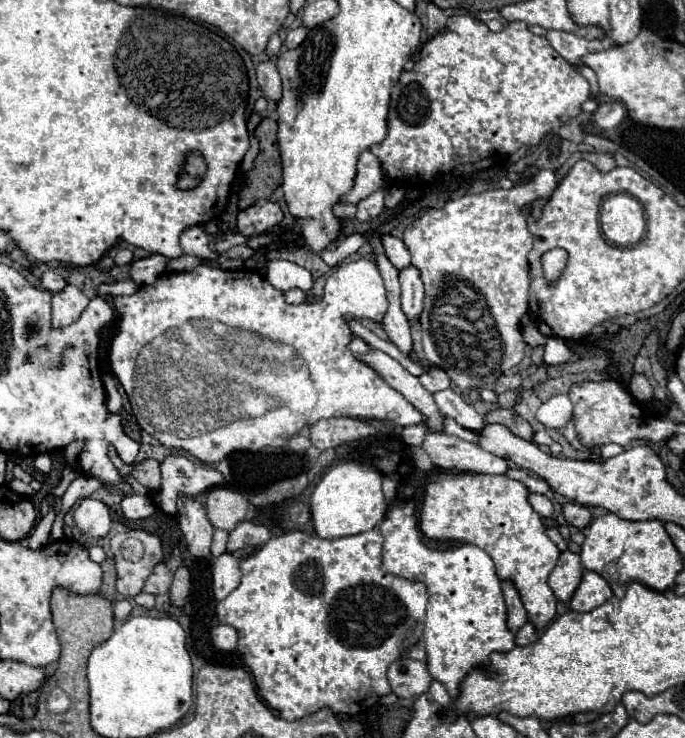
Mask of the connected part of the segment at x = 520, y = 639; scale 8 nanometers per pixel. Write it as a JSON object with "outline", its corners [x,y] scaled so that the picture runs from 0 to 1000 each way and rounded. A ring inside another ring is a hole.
{"outline":[[[766,844],[766,847],[755,855],[755,866],[752,866],[752,871],[764,877],[766,871],[778,871],[778,866],[784,866],[784,852],[781,852],[778,844]]]}

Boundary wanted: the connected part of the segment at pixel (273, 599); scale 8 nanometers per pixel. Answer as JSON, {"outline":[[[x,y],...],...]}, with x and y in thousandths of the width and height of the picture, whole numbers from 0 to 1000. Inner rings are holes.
{"outline":[[[550,714],[542,720],[533,720],[533,722],[524,722],[515,728],[498,728],[498,730],[469,730],[463,725],[448,725],[442,720],[425,720],[410,728],[399,728],[393,736],[387,736],[369,752],[364,752],[361,757],[352,760],[352,774],[355,774],[352,793],[331,812],[317,817],[317,836],[320,836],[320,844],[331,844],[349,855],[346,879],[358,890],[358,901],[366,907],[366,912],[372,917],[375,936],[387,947],[387,953],[396,961],[401,961],[410,972],[428,977],[428,974],[451,969],[451,963],[466,963],[469,958],[480,958],[486,966],[512,966],[512,955],[527,953],[533,944],[539,944],[539,939],[545,939],[547,944],[556,944],[571,936],[571,931],[562,920],[562,909],[565,909],[568,898],[582,893],[585,885],[597,874],[612,869],[612,863],[615,863],[612,850],[620,839],[620,822],[623,822],[623,795],[615,787],[591,787],[580,779],[562,776],[556,771],[556,738],[559,738],[559,728],[550,720]],[[533,915],[545,923],[545,934],[530,931]]]}

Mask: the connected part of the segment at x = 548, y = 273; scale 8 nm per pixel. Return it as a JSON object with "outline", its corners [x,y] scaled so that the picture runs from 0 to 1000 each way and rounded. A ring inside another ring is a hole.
{"outline":[[[819,335],[796,340],[790,346],[790,359],[793,359],[793,375],[799,378],[799,383],[810,386],[828,359],[828,340]]]}

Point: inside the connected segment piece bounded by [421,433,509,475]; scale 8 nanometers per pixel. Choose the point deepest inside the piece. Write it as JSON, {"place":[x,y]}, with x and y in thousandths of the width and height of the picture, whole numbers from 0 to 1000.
{"place":[651,612]}

